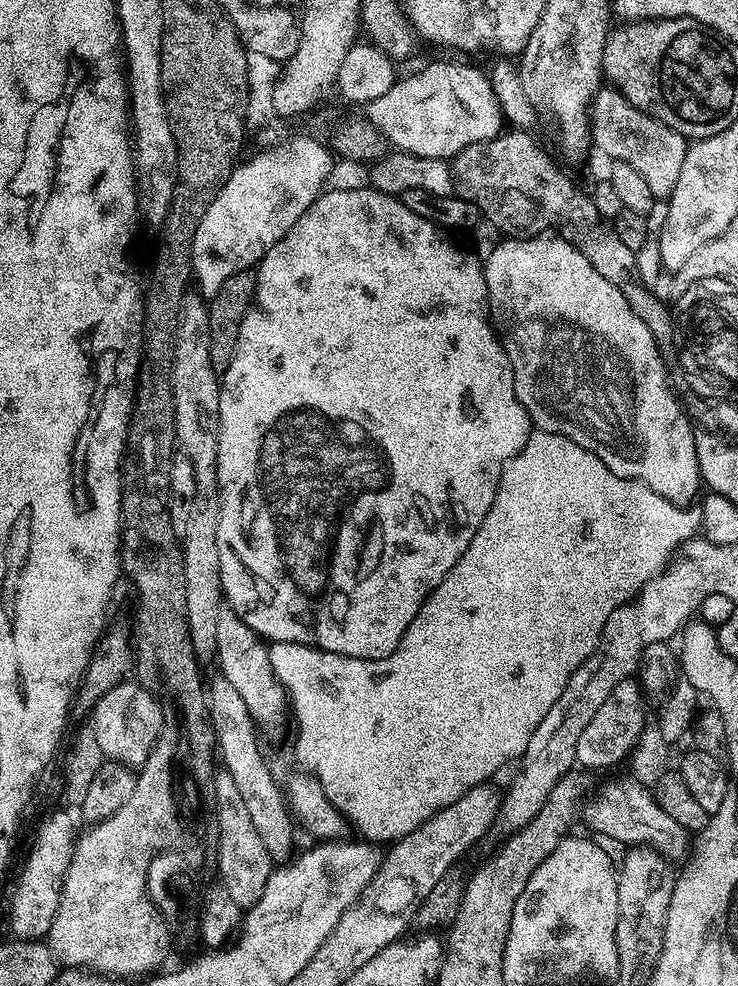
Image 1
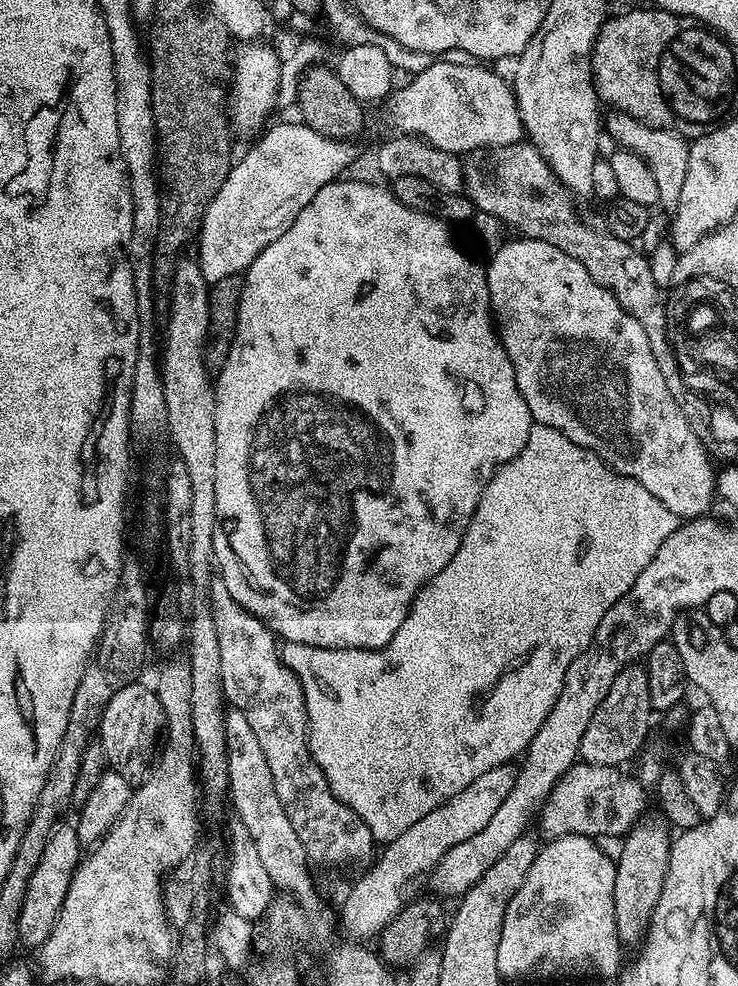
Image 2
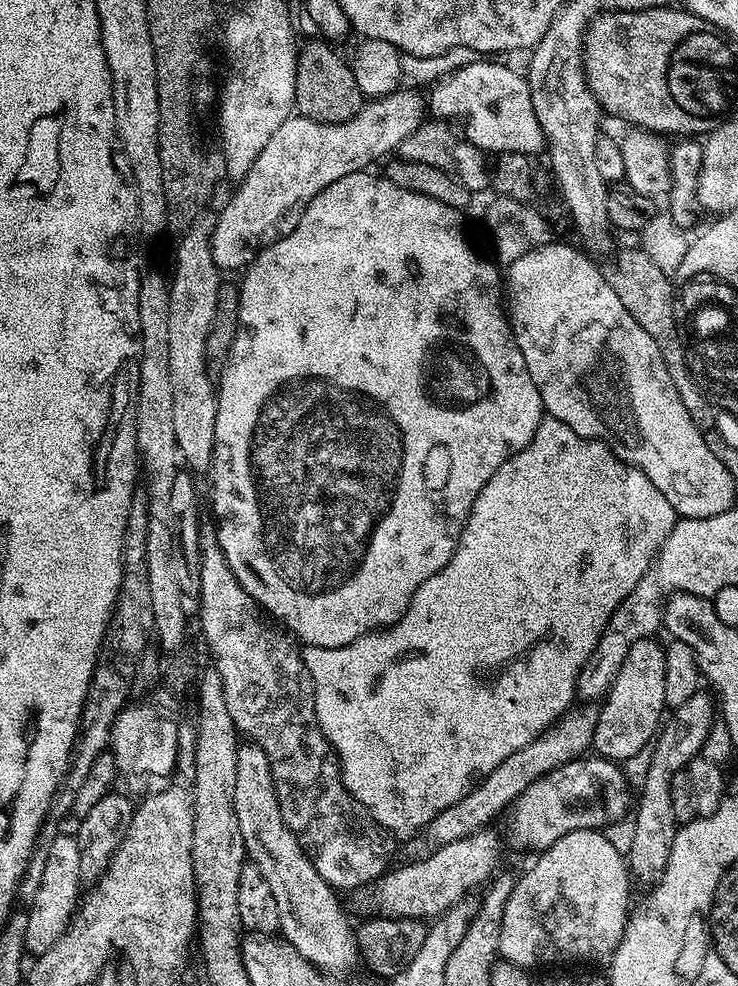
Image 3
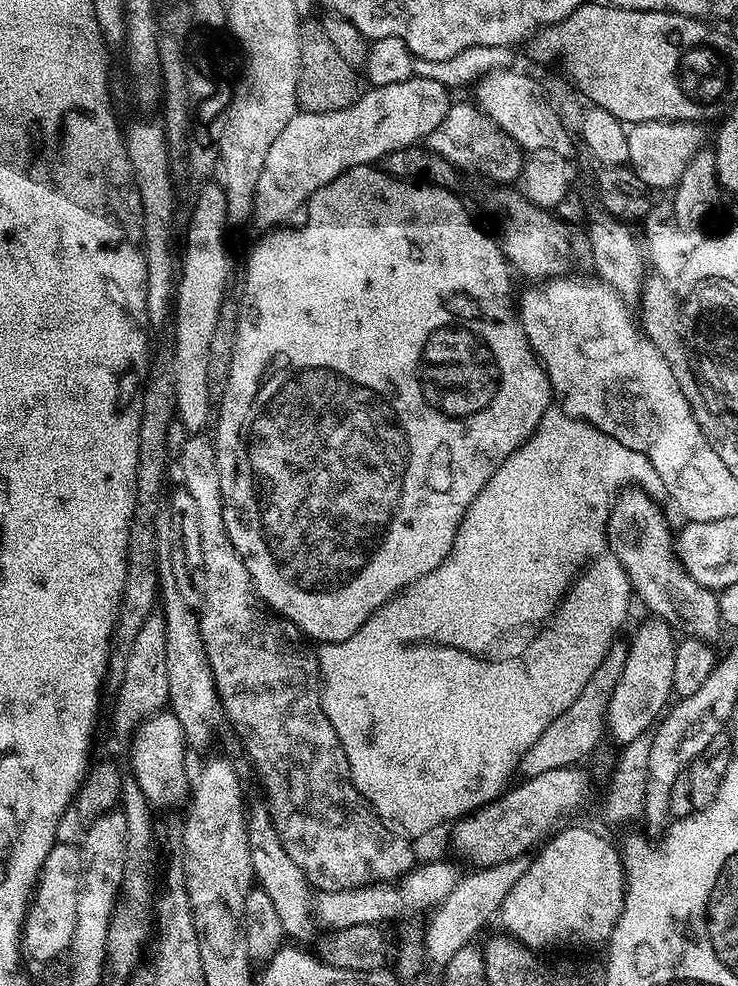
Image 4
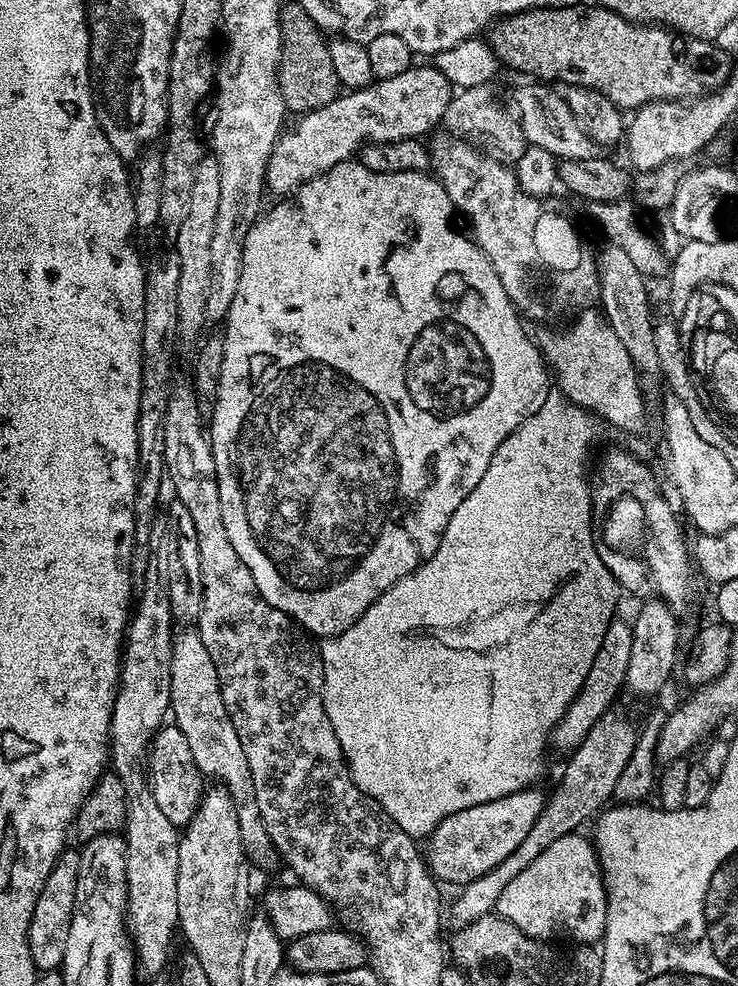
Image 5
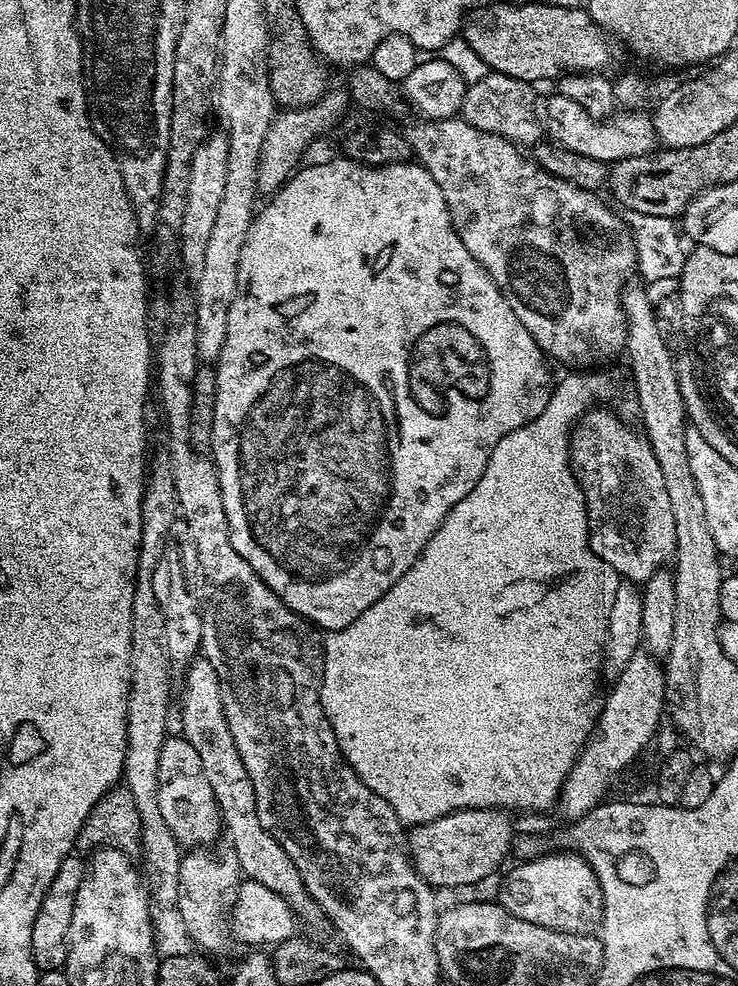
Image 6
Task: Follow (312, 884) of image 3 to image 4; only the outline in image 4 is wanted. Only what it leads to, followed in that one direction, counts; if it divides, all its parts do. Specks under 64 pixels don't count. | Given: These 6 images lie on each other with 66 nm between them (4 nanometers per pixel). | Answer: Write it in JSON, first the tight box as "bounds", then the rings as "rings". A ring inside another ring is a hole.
{"bounds":[246,803,314,942],"rings":[[[249,803],[246,808],[248,818],[248,841],[250,842],[250,858],[252,859],[252,875],[255,883],[266,890],[266,894],[274,901],[274,908],[282,921],[285,937],[296,942],[304,942],[314,927],[313,893],[310,891],[308,879],[302,870],[286,854],[276,827],[272,824],[272,816],[268,813],[267,803]]]}

